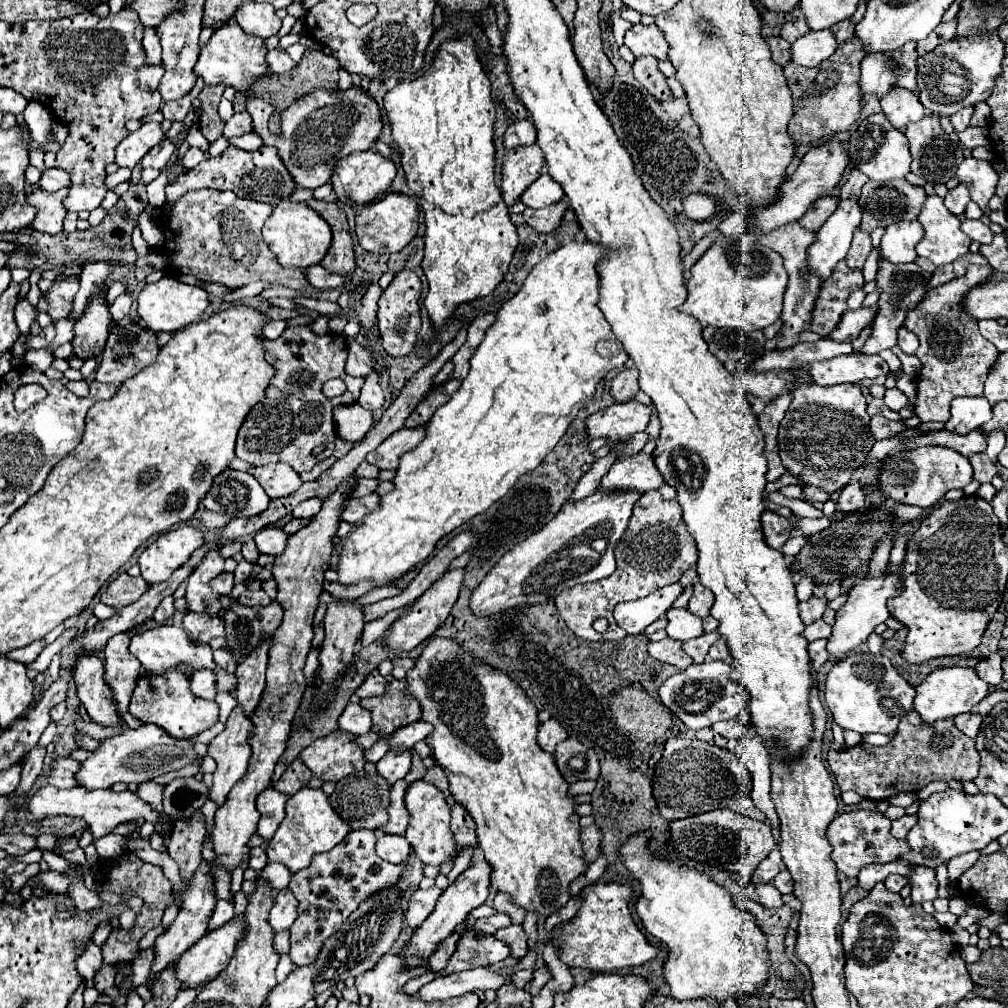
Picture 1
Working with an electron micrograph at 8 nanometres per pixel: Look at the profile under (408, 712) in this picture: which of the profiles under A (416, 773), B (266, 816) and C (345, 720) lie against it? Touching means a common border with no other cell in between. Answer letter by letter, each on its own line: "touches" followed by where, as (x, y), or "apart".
A: apart
B: apart
C: touches (370, 714)

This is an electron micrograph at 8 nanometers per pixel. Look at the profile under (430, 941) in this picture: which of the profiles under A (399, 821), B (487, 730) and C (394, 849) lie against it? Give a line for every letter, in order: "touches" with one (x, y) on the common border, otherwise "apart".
A: apart
B: touches (491, 872)
C: apart

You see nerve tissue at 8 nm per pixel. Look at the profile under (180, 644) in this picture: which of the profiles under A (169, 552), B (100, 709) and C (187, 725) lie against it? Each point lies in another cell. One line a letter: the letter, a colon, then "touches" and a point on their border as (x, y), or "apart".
A: apart
B: apart
C: touches (165, 668)

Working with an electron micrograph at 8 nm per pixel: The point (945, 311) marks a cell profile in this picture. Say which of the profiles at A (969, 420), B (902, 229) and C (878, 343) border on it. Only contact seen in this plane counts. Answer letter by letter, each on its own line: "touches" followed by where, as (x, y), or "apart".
A: touches (958, 397)
B: apart
C: touches (915, 307)

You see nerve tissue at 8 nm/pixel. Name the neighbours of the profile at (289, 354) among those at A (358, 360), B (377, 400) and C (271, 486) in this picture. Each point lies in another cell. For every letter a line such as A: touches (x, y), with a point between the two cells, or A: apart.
A: touches (345, 365)
B: touches (360, 390)
C: touches (280, 462)

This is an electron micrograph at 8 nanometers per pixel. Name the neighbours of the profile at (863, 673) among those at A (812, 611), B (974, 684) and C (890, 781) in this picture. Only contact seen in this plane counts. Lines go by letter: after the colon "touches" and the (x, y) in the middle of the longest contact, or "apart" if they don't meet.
A: apart
B: touches (914, 697)
C: touches (900, 722)

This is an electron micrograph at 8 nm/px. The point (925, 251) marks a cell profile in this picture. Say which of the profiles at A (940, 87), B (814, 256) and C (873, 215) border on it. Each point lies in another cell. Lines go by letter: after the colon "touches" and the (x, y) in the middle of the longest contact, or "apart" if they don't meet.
A: apart
B: apart
C: touches (921, 207)

